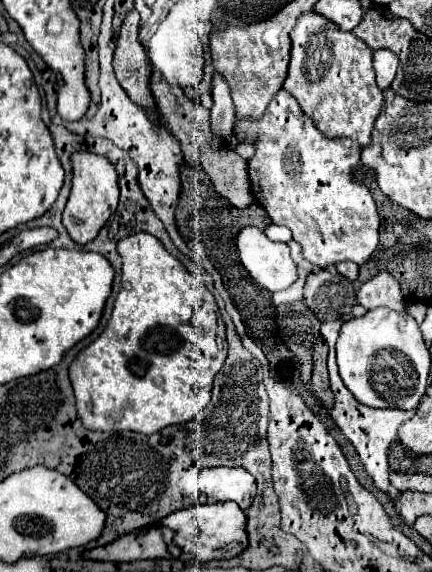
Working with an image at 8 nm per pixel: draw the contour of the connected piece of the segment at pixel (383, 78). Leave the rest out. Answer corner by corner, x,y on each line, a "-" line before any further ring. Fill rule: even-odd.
377,49
375,51
373,69
375,69
375,75
377,75
379,89
387,89
391,85
395,71
397,71
397,65
399,65
399,59
393,51
389,51
389,49

